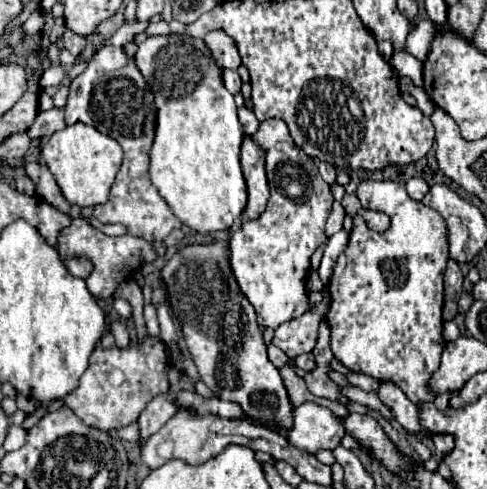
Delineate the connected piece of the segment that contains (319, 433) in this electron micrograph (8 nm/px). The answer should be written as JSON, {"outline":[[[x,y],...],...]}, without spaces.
{"outline":[[[305,402],[295,408],[293,430],[287,432],[287,440],[299,450],[315,454],[323,448],[337,448],[345,434],[345,424],[329,408]]]}

